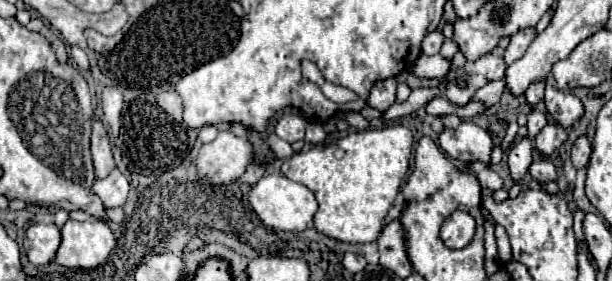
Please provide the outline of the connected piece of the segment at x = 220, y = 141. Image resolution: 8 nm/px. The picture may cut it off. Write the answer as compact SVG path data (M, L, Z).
M220 131L212 143L202 145L196 159L198 175L210 179L214 185L226 185L242 177L252 157L254 147L246 137Z

